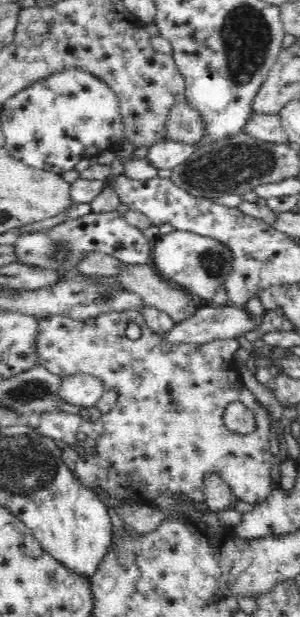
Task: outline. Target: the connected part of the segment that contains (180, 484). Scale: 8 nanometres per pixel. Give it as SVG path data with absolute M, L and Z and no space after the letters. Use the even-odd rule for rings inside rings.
M123 307L122 310L100 311L95 316L78 319L68 314L54 314L49 318L39 319L37 338L41 355L40 365L45 366L55 375L91 374L102 381L105 391L116 392L116 402L110 412L100 416L95 422L87 421L78 414L64 411L32 410L27 425L44 438L75 443L74 435L84 432L96 441L96 452L86 454L76 447L62 450L61 460L76 478L77 484L100 494L104 492L108 500L120 504L152 506L158 496L186 494L197 507L205 507L203 490L204 478L209 475L224 480L232 493L246 503L256 504L267 500L271 490L271 451L268 434L270 434L270 413L254 397L250 388L242 381L234 354L240 348L238 339L216 338L210 342L173 342L164 330L153 331L143 320L140 308ZM129 321L136 321L141 326L141 336L136 340L126 337ZM230 402L240 402L254 413L254 426L248 434L230 434L222 420L224 408Z

